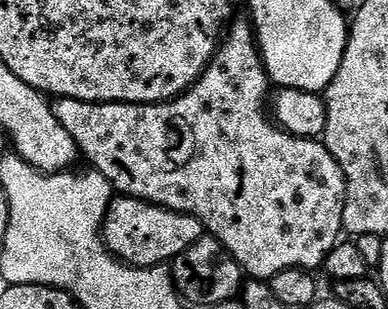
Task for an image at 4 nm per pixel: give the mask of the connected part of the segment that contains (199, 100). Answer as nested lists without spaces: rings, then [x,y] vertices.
[[[247,19],[236,20],[226,32],[226,39],[221,43],[220,47],[216,49],[216,56],[208,64],[208,68],[203,72],[201,76],[196,80],[196,83],[188,89],[182,96],[177,96],[175,100],[166,100],[163,104],[87,104],[81,100],[65,100],[63,98],[57,99],[52,104],[52,112],[58,118],[58,122],[66,130],[66,134],[70,134],[70,138],[74,138],[79,155],[84,156],[92,163],[91,167],[104,175],[104,177],[111,182],[113,189],[117,193],[132,196],[135,200],[146,200],[149,204],[157,204],[163,208],[169,208],[175,212],[181,212],[182,214],[190,214],[194,218],[198,218],[204,224],[205,233],[214,238],[218,238],[218,242],[222,242],[222,246],[226,246],[226,250],[230,250],[230,254],[240,263],[240,267],[244,270],[245,277],[254,280],[263,280],[265,282],[274,278],[274,274],[282,274],[282,270],[290,270],[291,268],[306,268],[309,270],[316,270],[323,265],[324,260],[328,257],[328,252],[334,245],[341,243],[342,229],[344,226],[344,175],[342,170],[336,164],[336,159],[330,154],[330,150],[319,139],[307,140],[306,138],[298,138],[297,136],[291,136],[289,132],[284,131],[279,124],[273,122],[270,119],[269,104],[270,104],[270,81],[268,78],[268,71],[264,68],[264,62],[260,58],[260,49],[256,43],[256,37],[254,35],[254,29]]]

